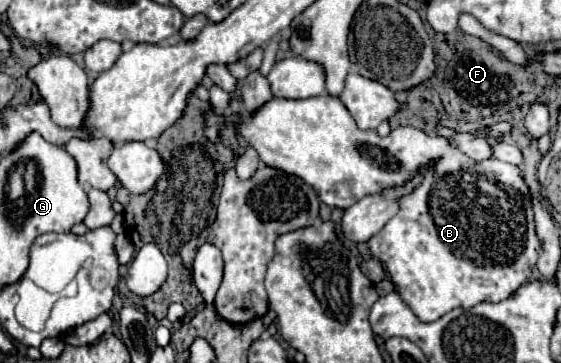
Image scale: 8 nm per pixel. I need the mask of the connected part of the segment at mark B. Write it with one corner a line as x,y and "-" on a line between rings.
332,95
308,99
272,97
268,103
248,115
224,115
214,107
204,111
204,135
212,143
220,139
220,133
226,125
236,123
240,135
258,151
264,165
304,179
310,187
316,189
318,197
326,205
340,209
354,205
364,195
408,181
412,173
418,171
424,163
438,159
438,165
426,173
422,185
400,201
400,211
384,225
380,233
372,237
372,243
368,243
372,257
382,261
384,269
396,285
396,291
420,321
436,321
456,307
468,309
482,301
504,301
530,279
530,273
538,261
540,241
534,231
532,195
518,165
510,165
498,159
476,163
458,151
448,139
426,135
414,127
396,127
388,137
380,137
376,131
362,131
356,127
340,97

